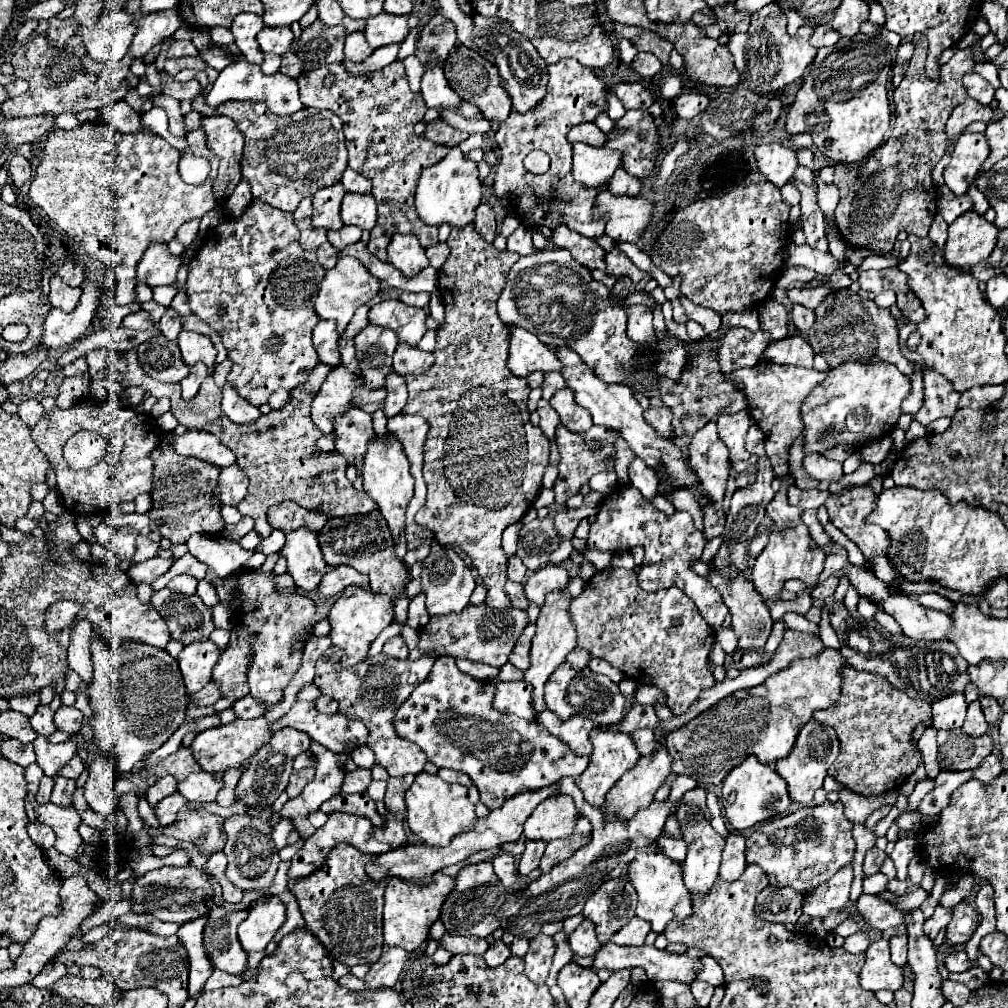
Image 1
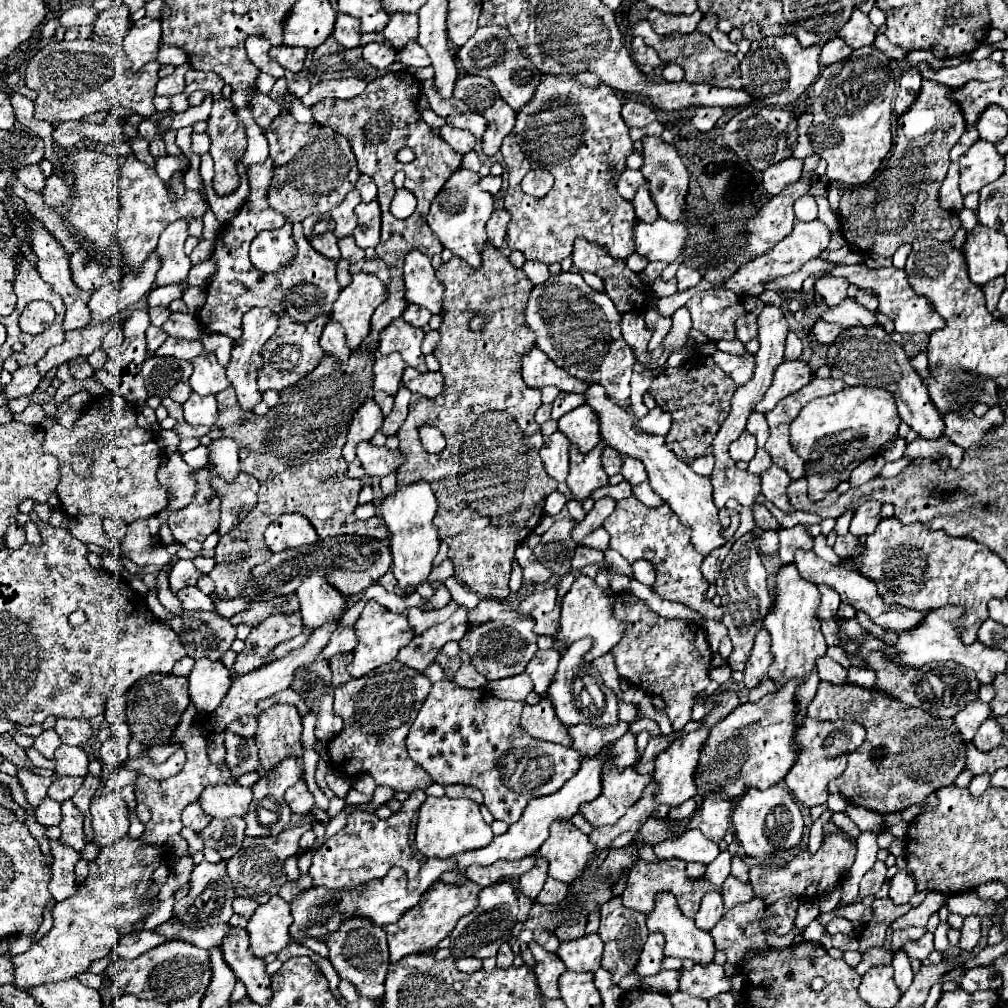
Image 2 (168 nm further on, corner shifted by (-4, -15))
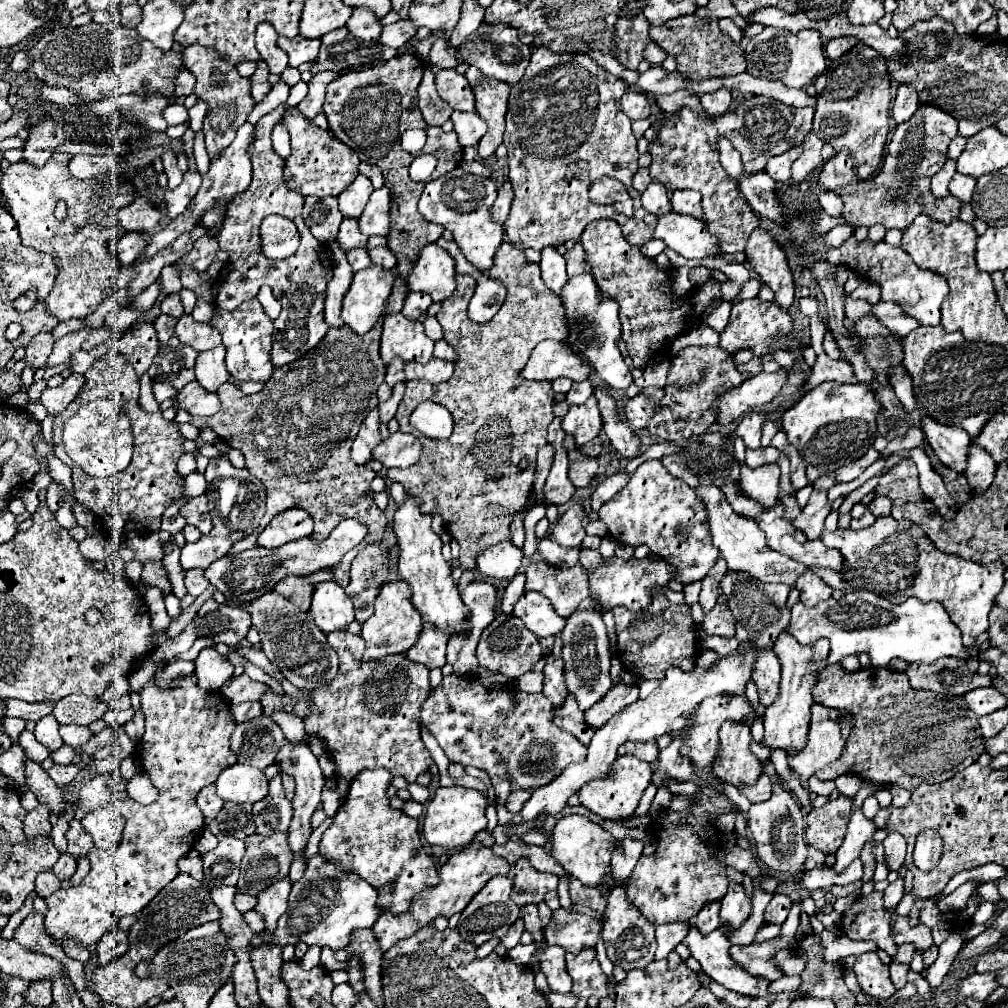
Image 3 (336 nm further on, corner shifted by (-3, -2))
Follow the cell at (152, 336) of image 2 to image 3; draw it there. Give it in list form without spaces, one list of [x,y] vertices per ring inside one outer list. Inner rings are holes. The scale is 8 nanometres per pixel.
[[[160,315],[154,323],[154,329],[158,333],[160,343],[168,343],[168,339],[174,335],[174,327],[176,327],[176,319],[172,319],[170,315]]]

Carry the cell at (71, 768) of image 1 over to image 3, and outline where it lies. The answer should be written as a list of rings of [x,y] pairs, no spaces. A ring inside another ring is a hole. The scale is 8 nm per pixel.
[[[52,765],[48,769],[48,775],[50,779],[56,781],[56,785],[62,787],[62,785],[68,785],[78,775],[78,771],[80,771],[78,765]]]

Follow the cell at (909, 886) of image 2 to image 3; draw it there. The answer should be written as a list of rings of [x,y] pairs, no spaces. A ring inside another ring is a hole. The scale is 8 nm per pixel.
[[[898,877],[898,879],[892,881],[892,883],[886,887],[886,891],[884,891],[884,907],[890,909],[892,913],[896,913],[896,907],[898,907],[898,903],[900,903],[902,895],[904,895],[904,881]]]

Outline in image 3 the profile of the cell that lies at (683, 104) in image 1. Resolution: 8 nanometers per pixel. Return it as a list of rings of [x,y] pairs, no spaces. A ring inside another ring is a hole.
[[[720,87],[714,93],[702,95],[700,101],[702,101],[702,107],[704,107],[704,111],[708,115],[720,115],[720,113],[726,113],[728,111],[728,107],[732,103],[732,91],[726,89],[726,87]]]

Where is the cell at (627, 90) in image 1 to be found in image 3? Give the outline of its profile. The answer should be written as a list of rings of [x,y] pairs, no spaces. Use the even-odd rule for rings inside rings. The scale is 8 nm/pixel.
[[[628,91],[622,95],[622,111],[634,121],[634,119],[646,119],[650,115],[650,103],[644,93]]]

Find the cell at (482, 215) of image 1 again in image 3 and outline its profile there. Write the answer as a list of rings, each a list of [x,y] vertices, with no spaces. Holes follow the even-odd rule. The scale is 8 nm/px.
[[[506,181],[500,189],[498,189],[498,197],[492,205],[492,221],[496,223],[504,223],[504,219],[508,217],[508,211],[510,211],[510,205],[512,205],[512,185],[510,181]]]

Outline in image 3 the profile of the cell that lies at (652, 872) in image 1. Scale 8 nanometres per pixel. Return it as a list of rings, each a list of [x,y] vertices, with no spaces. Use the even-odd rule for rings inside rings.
[[[692,925],[692,931],[688,931],[688,939],[684,939],[684,943],[690,947],[692,957],[702,965],[704,973],[706,973],[708,977],[712,977],[716,983],[720,983],[720,985],[724,985],[726,989],[736,991],[736,993],[740,993],[740,995],[762,997],[762,999],[768,999],[770,1003],[776,1001],[776,995],[770,995],[770,993],[768,993],[768,987],[770,987],[770,981],[768,981],[768,979],[760,979],[760,977],[756,977],[756,975],[750,975],[748,971],[744,971],[744,969],[730,957],[730,947],[732,947],[732,943],[730,943],[730,939],[728,939],[728,935],[726,935],[724,931],[716,929],[714,935],[706,935],[706,937],[704,937],[704,935],[700,935],[700,931],[696,931],[696,927]]]

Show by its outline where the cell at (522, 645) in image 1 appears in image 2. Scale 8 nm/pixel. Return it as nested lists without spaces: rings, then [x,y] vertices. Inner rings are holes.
[[[537,650],[537,654],[531,658],[531,662],[525,668],[525,674],[533,680],[535,684],[535,692],[539,696],[545,696],[555,672],[557,672],[557,664],[559,664],[561,654],[557,650]]]

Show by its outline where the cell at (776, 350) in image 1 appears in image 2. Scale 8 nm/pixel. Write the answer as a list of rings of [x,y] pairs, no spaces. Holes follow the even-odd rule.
[[[785,360],[783,364],[779,364],[775,368],[773,384],[765,392],[763,400],[755,406],[755,410],[763,412],[763,414],[769,412],[771,408],[777,406],[777,402],[781,398],[785,398],[787,394],[793,394],[799,388],[803,388],[805,384],[809,384],[811,378],[813,378],[813,370],[807,362],[803,362],[803,360]]]

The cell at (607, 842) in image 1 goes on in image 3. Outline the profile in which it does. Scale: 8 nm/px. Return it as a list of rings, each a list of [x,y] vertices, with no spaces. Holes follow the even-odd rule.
[[[762,773],[760,775],[760,779],[758,779],[758,783],[754,785],[754,787],[738,787],[752,803],[758,803],[758,801],[764,801],[764,799],[770,799],[770,795],[772,795],[772,781],[770,781],[770,777],[766,775],[766,773]]]

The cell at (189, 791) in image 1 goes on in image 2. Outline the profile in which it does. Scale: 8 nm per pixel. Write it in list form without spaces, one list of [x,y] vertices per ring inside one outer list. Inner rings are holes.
[[[233,782],[205,788],[199,798],[199,804],[203,812],[213,818],[231,818],[243,816],[249,810],[249,800],[251,788],[243,788],[237,782]]]

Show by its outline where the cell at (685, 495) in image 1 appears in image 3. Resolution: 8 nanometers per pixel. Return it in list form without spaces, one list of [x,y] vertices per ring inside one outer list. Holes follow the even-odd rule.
[[[614,473],[610,477],[606,477],[602,483],[598,483],[596,491],[592,493],[592,511],[598,511],[608,499],[612,499],[626,483],[628,483],[628,475],[626,473]]]

